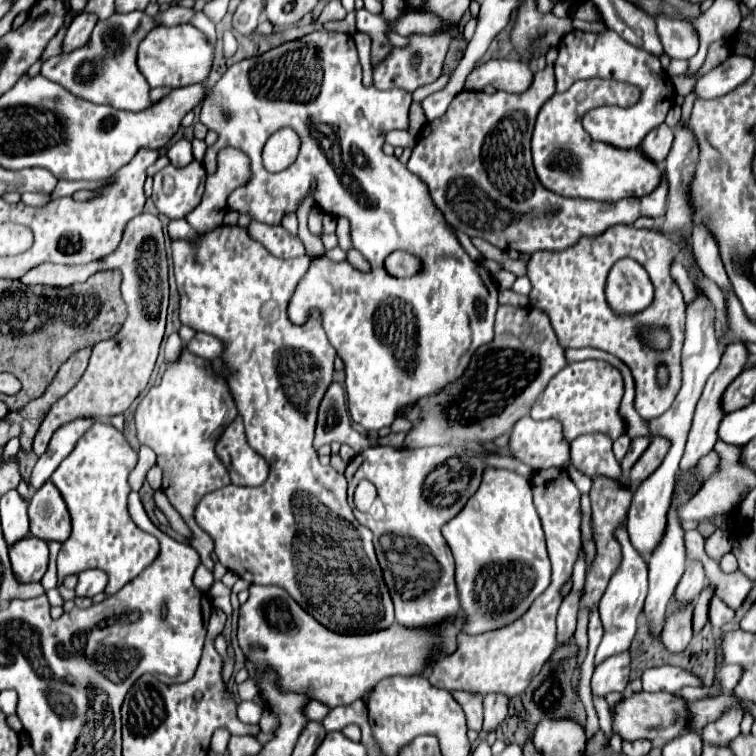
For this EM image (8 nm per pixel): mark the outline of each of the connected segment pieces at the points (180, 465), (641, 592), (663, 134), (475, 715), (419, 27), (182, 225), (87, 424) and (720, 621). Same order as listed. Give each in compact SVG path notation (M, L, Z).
M186 345L182 347L180 357L174 363L166 365L160 385L152 387L146 397L140 401L134 421L136 437L140 445L150 447L156 453L156 465L162 469L162 491L168 497L170 505L180 513L184 523L190 527L192 537L190 545L202 555L202 563L212 571L214 561L210 559L214 543L194 521L194 509L198 501L224 485L230 483L228 471L214 457L216 439L222 435L222 429L236 417L236 403L232 401L232 391L228 381L220 377L210 361L190 353Z
M620 527L616 531L616 539L622 545L622 563L620 563L618 571L612 575L604 597L600 599L600 619L602 619L602 625L604 625L604 637L602 637L600 647L596 651L594 665L600 665L604 659L614 657L622 651L628 651L628 647L634 639L634 633L636 633L638 615L642 611L642 605L644 605L644 599L646 599L646 589L648 589L648 579L646 579L648 577L648 565L636 553L636 549L630 545L626 527Z
M662 123L662 125L654 127L654 129L646 135L646 139L642 141L642 151L644 151L648 157L652 157L652 161L662 163L662 161L666 159L668 151L670 151L670 147L672 147L672 139L674 139L672 129L670 129L666 123Z
M454 691L452 695L462 705L464 713L466 713L467 728L480 732L483 725L483 697L468 695L464 691Z
M402 13L392 29L404 37L410 33L434 33L440 29L440 19L428 13Z
M174 219L168 223L170 237L196 237L198 233L192 231L192 227L184 219Z
M78 417L72 419L70 423L64 423L56 429L56 433L50 439L50 445L46 449L46 453L38 459L32 477L30 477L30 487L38 489L42 487L50 475L56 471L56 467L60 465L62 459L68 457L68 453L76 447L78 439L96 423L96 417Z
M712 597L710 605L708 605L708 619L712 623L712 629L718 631L724 623L728 623L734 617L734 611L730 607L726 607L720 599Z

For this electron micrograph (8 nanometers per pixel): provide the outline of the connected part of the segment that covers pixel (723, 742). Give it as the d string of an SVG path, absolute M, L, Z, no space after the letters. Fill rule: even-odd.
M728 711L716 723L708 723L708 727L702 729L704 743L728 747L730 741L740 735L740 721L742 721L740 711Z

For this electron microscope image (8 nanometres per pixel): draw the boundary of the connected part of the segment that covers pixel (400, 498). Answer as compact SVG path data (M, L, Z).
M370 447L348 463L344 473L348 479L348 499L352 499L356 485L368 479L376 485L378 499L386 507L384 519L360 513L356 507L354 515L374 533L376 555L394 601L398 625L406 629L428 629L454 619L458 611L454 559L440 529L478 491L484 469L484 459L460 457L446 447Z

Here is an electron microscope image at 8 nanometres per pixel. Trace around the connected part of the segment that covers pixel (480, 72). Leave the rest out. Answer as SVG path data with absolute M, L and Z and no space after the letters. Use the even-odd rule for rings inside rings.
M490 59L468 75L464 89L482 91L486 85L506 93L520 93L532 83L532 71L520 59Z

